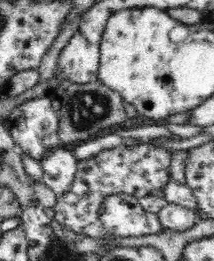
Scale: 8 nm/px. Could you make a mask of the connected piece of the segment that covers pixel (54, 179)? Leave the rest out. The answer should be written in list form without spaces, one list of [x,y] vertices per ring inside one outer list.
[[[61,147],[48,150],[40,158],[42,167],[42,182],[51,188],[57,195],[64,194],[76,174],[77,163],[74,155],[69,150]]]

